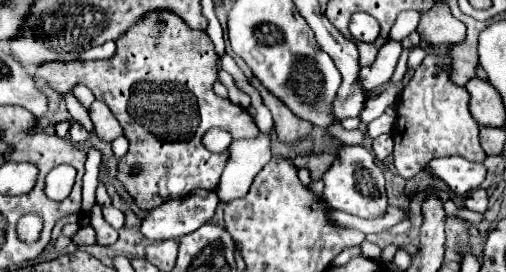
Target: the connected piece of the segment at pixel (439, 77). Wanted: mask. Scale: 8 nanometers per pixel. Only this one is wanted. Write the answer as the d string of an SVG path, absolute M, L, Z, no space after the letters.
M432 50L416 68L410 84L404 86L396 104L398 120L392 132L392 156L396 170L404 180L412 180L432 158L438 156L462 156L472 162L486 160L478 138L478 124L468 112L468 92L464 86L454 86L440 64L450 64L448 52Z

